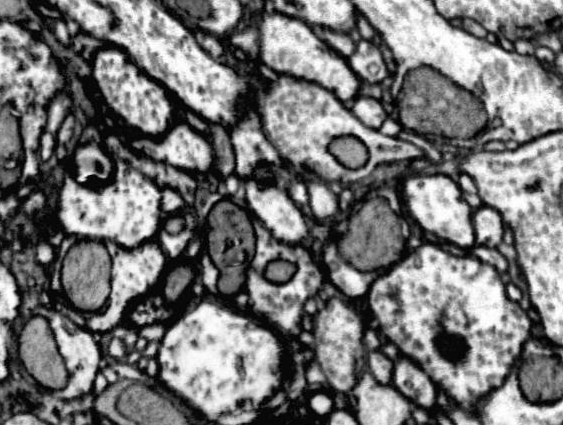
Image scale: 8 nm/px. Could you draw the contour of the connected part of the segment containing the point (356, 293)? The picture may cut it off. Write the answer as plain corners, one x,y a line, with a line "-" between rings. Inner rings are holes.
330,243
324,249
324,265
328,269
330,281
348,297
364,297
368,293
370,283
382,273
382,271
358,271
354,265
350,265
346,259
338,254
335,243

